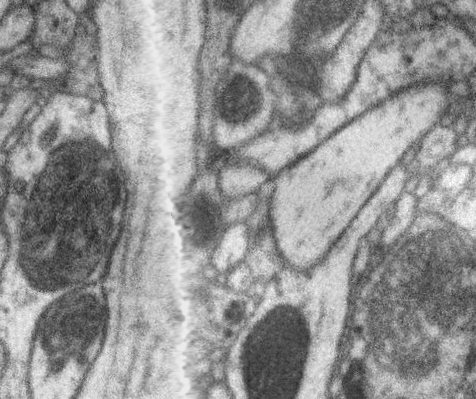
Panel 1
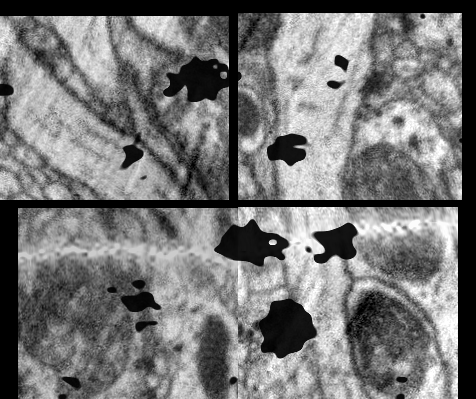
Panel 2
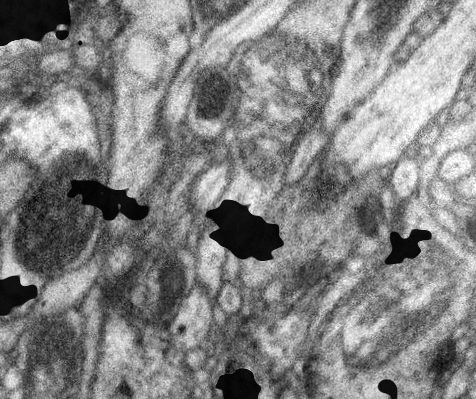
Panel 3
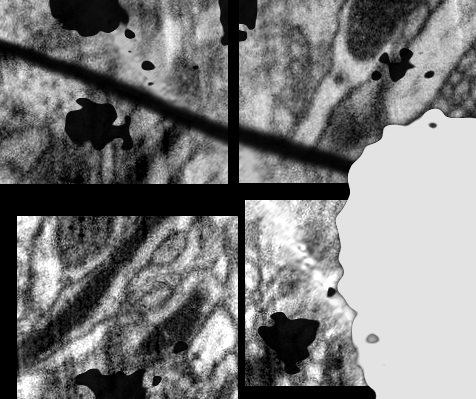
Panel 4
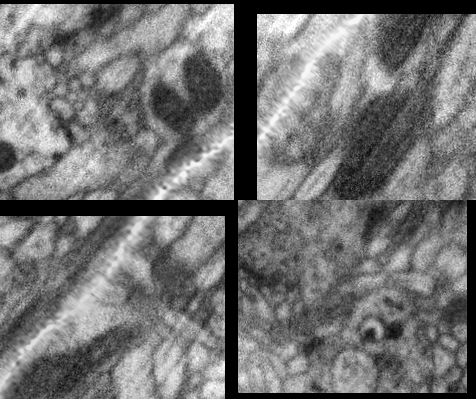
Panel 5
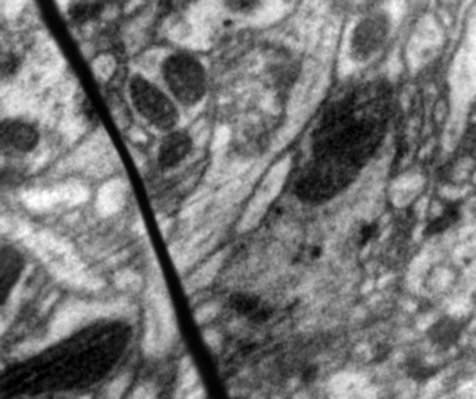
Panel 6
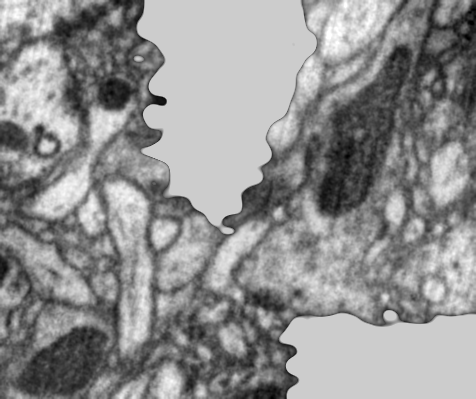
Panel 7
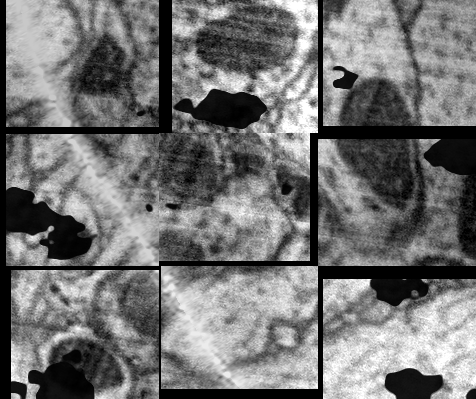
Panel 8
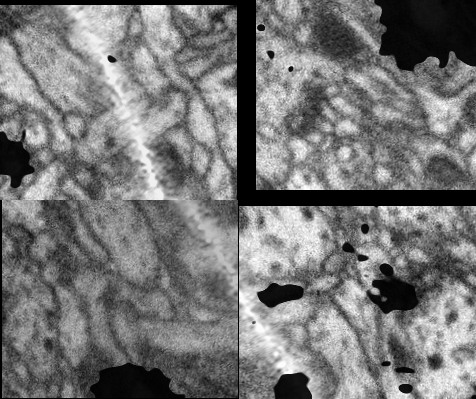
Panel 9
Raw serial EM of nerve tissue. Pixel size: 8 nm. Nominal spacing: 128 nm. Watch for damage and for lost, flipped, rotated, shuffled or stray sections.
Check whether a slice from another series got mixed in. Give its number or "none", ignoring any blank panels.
8

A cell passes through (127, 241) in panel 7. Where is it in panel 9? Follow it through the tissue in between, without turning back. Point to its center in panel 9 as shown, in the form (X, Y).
(332, 338)

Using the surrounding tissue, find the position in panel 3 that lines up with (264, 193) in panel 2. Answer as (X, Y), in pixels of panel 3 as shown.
(201, 185)

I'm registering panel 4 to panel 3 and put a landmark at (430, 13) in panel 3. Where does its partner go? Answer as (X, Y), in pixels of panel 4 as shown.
(416, 9)

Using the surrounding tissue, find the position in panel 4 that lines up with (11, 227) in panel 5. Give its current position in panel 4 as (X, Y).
(35, 171)

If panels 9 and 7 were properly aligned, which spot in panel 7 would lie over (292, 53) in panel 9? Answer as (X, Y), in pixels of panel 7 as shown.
(431, 271)

